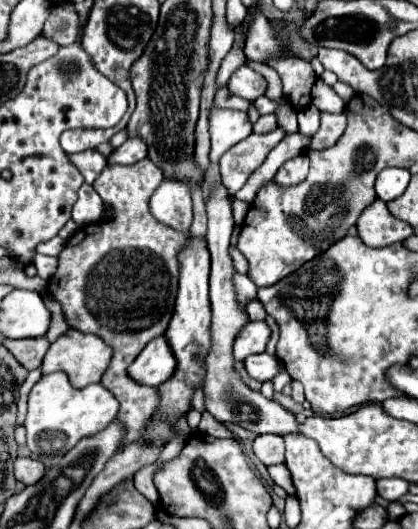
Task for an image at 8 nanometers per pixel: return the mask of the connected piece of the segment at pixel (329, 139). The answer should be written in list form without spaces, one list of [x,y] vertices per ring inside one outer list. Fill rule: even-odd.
[[[321,113],[321,127],[313,135],[313,141],[311,141],[309,149],[327,149],[327,147],[335,145],[337,139],[343,135],[345,127],[347,127],[345,113],[337,113],[337,115]]]

